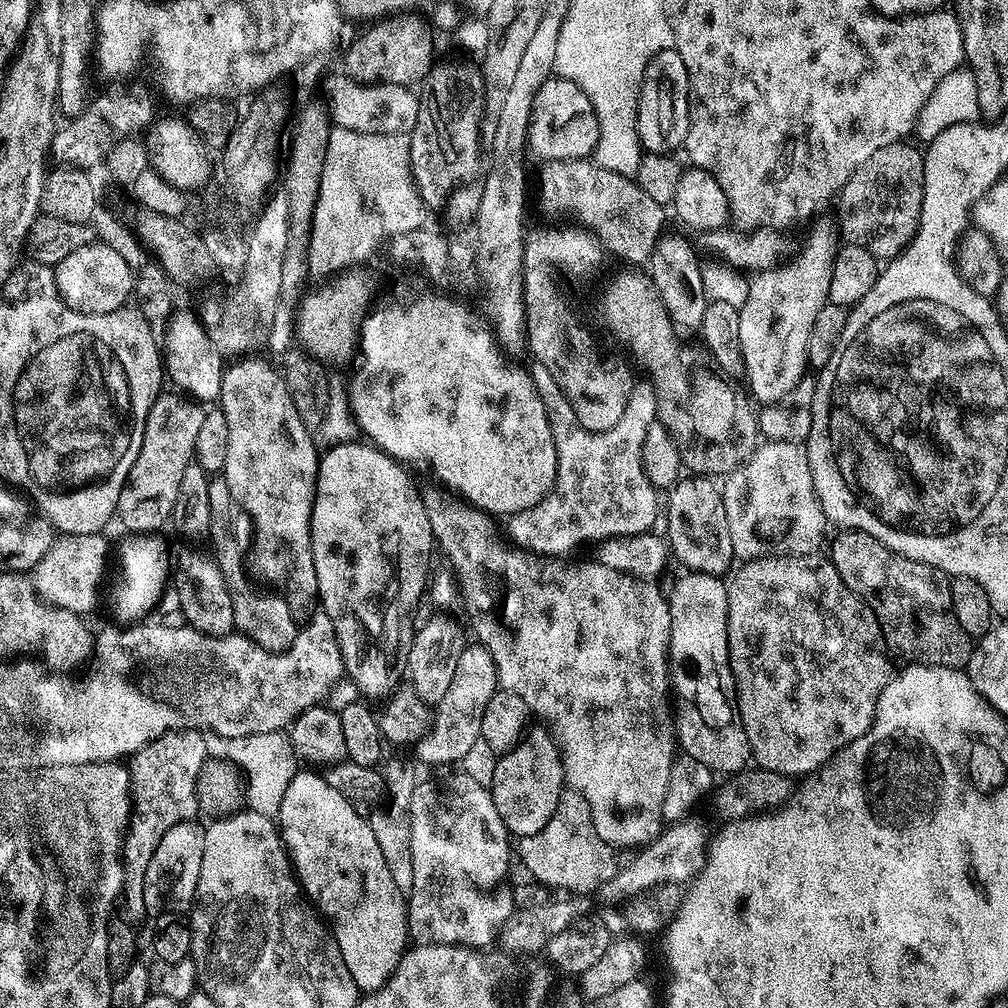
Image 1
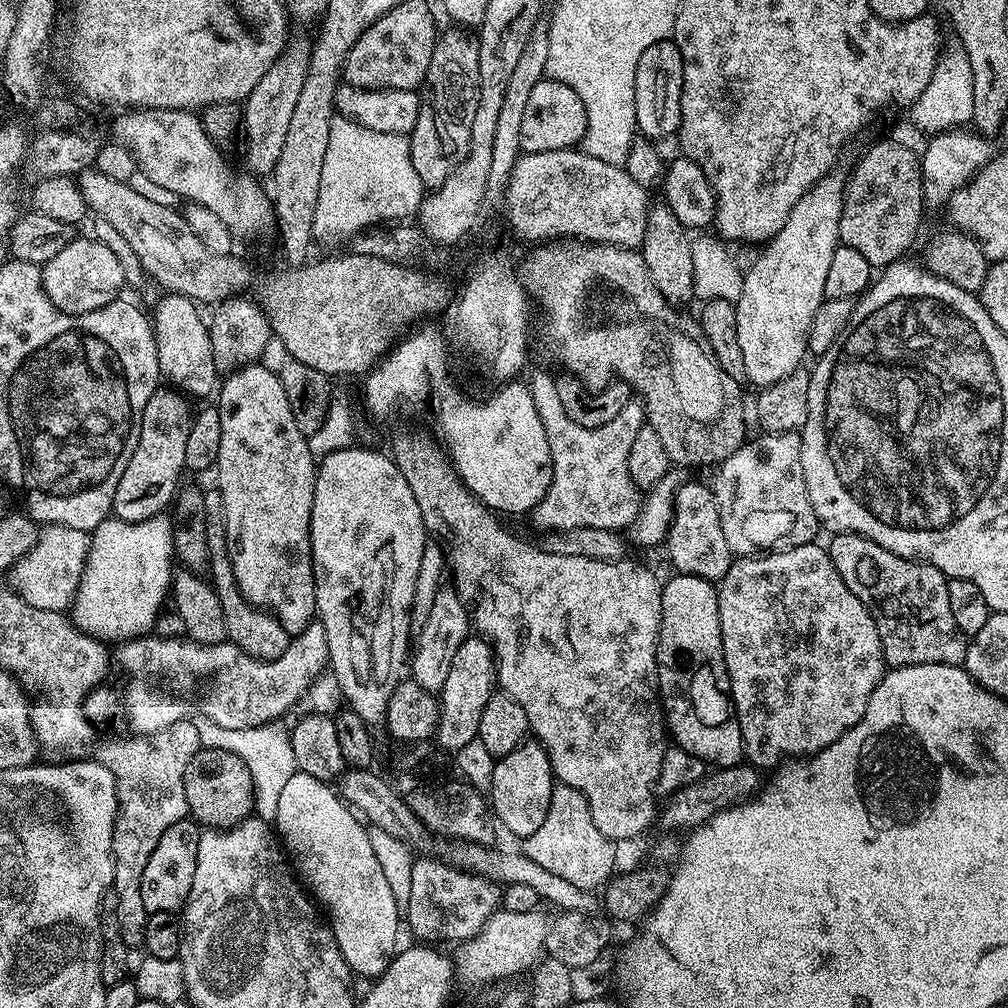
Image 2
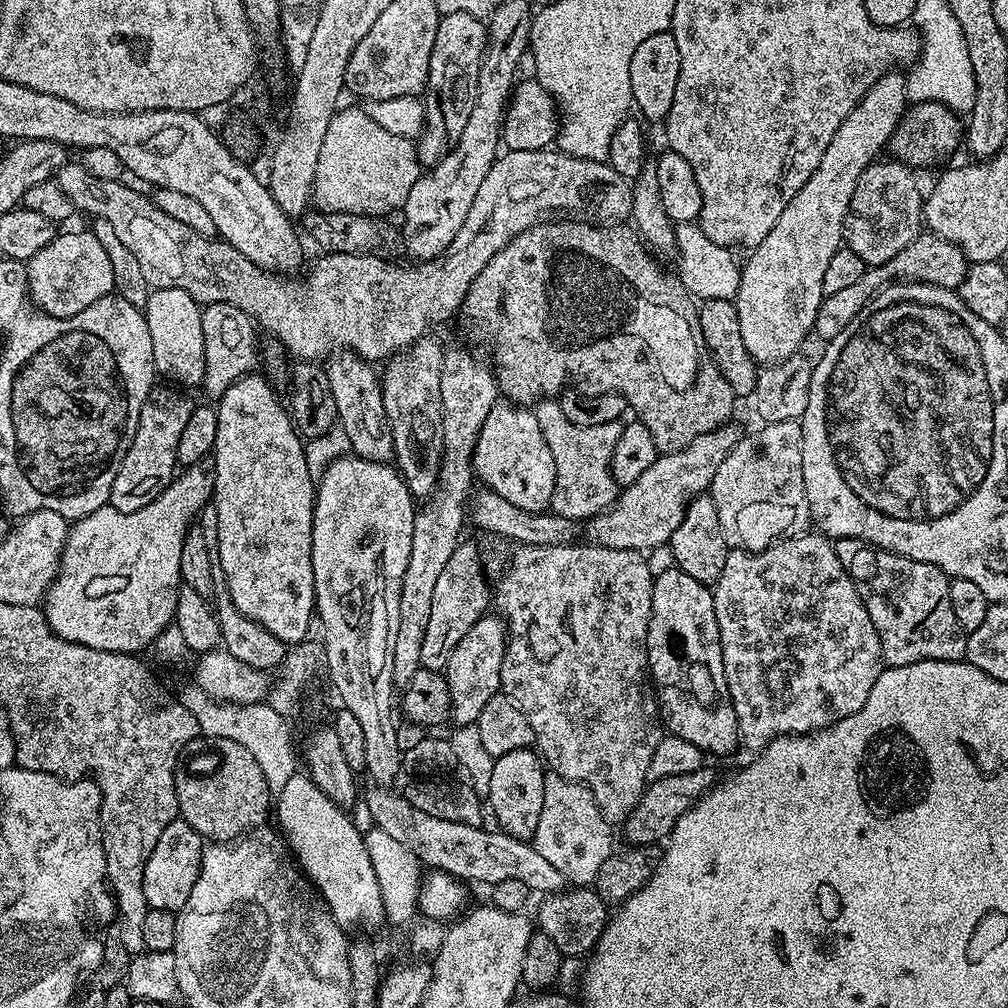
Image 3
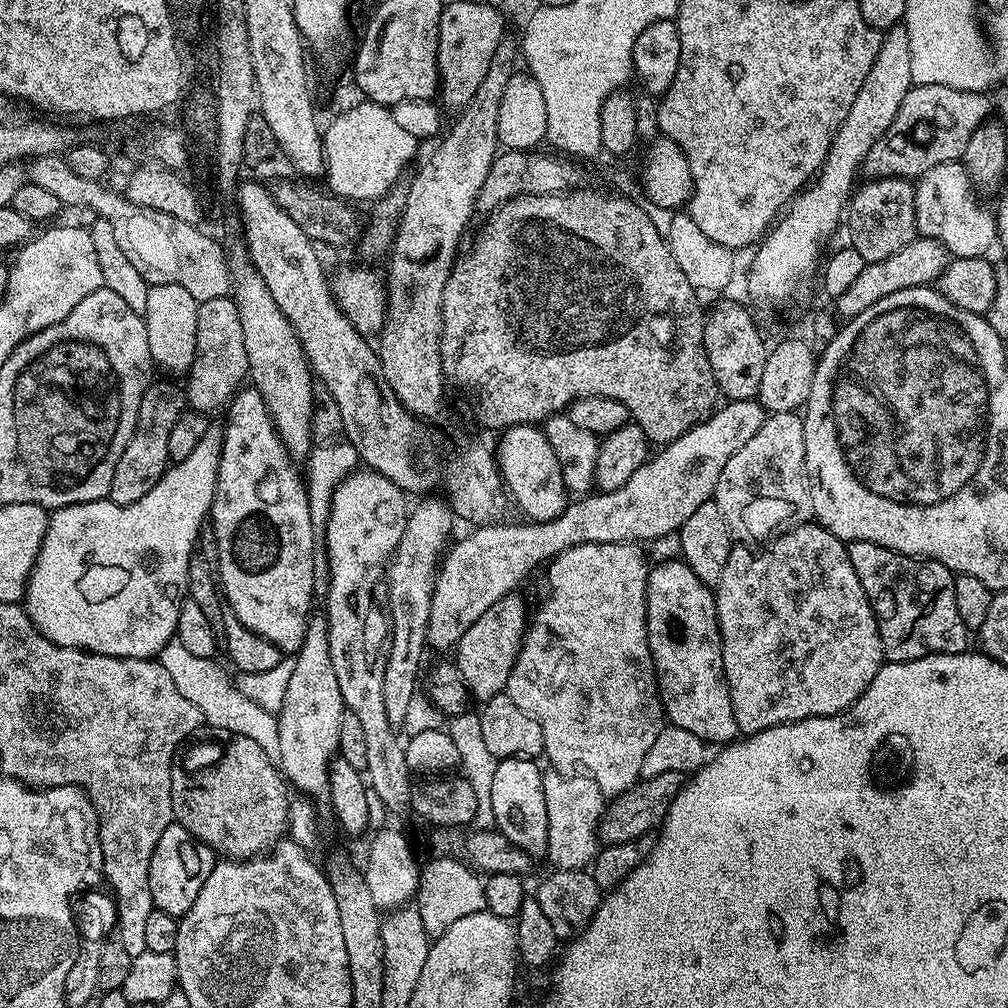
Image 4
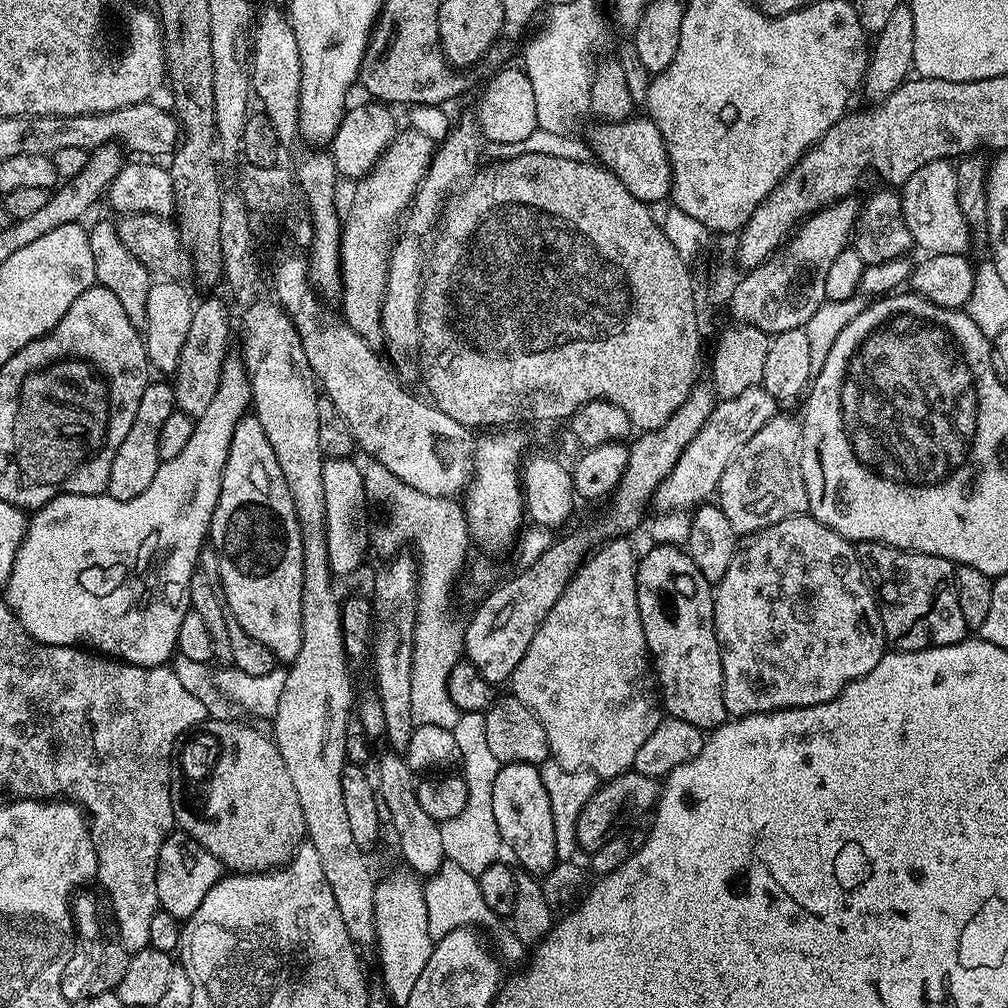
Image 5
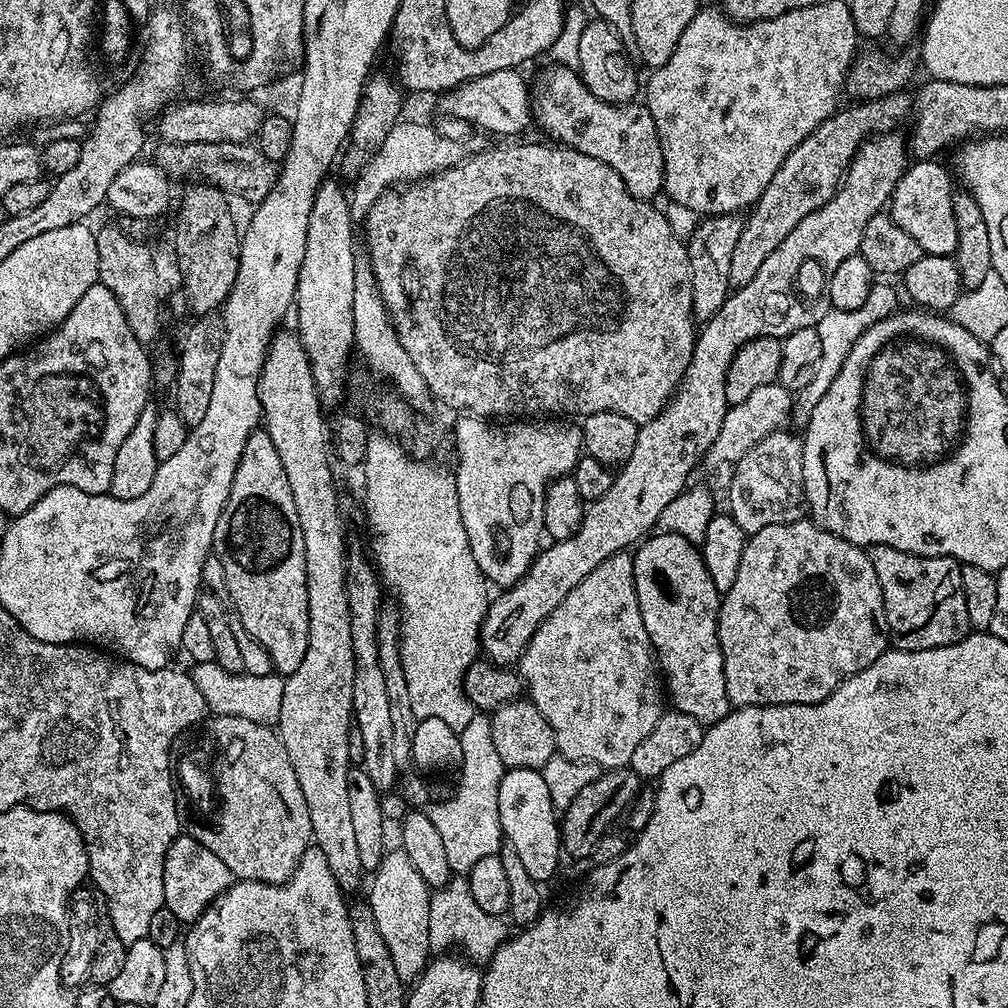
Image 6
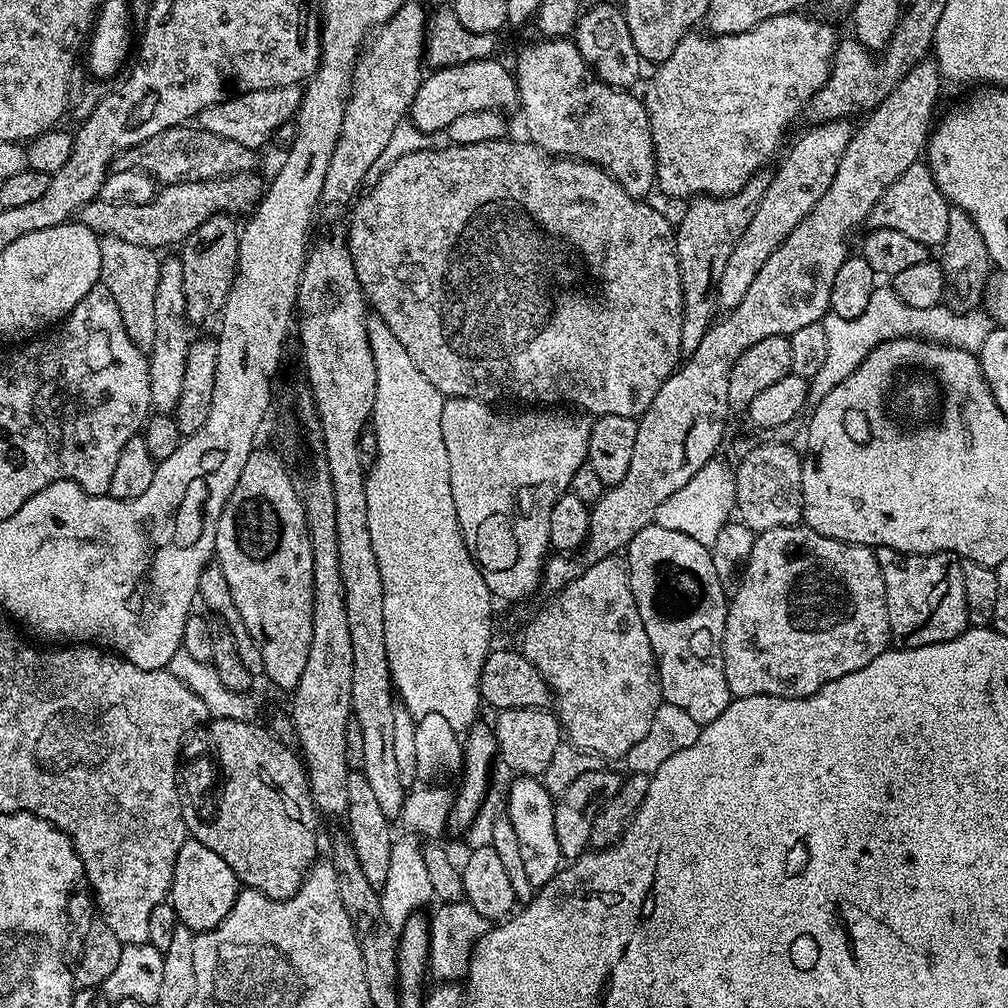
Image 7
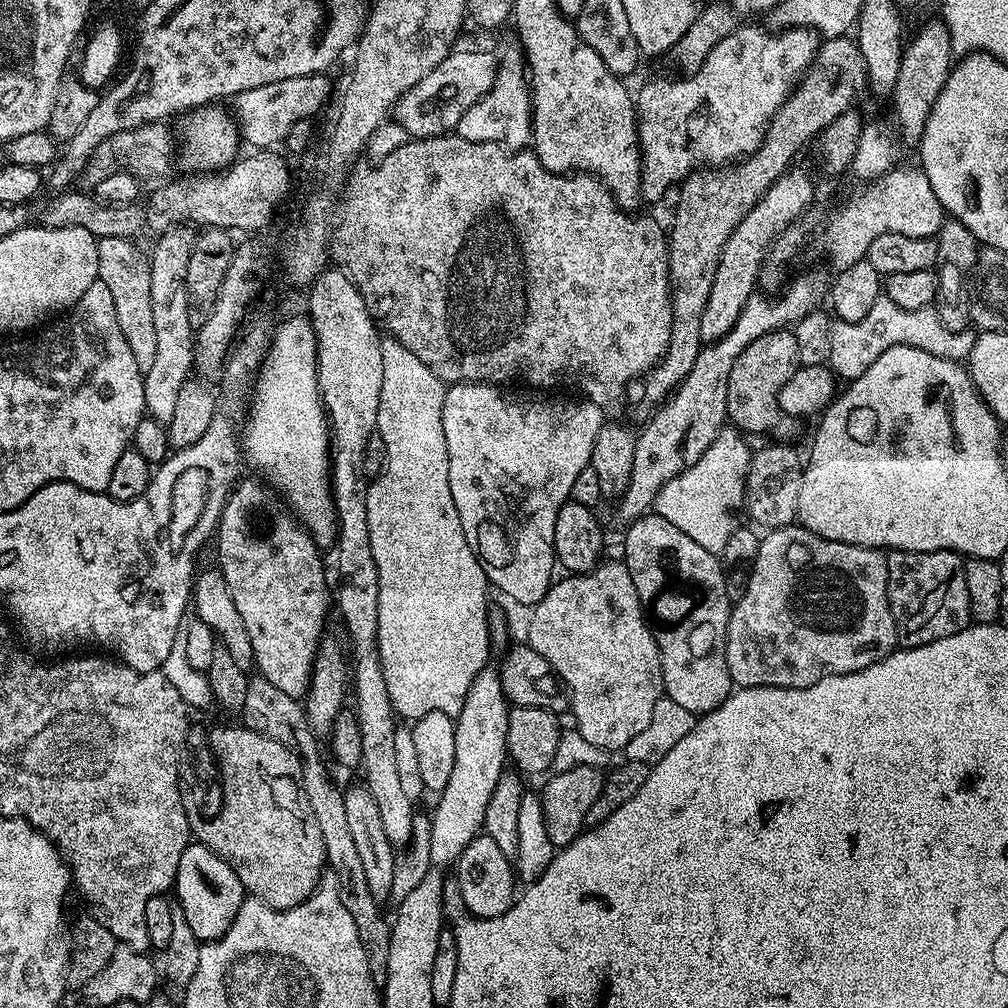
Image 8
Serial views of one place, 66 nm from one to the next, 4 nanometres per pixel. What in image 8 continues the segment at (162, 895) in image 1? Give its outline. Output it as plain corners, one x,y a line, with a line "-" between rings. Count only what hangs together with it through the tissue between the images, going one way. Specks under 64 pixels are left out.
199,842
189,843
188,848
182,850
182,858
178,858
175,892
174,900
186,918
186,926
190,926
190,930
194,930
194,938
202,942
222,938
222,934
230,930
246,899
238,874
234,874
228,863
214,854
214,850

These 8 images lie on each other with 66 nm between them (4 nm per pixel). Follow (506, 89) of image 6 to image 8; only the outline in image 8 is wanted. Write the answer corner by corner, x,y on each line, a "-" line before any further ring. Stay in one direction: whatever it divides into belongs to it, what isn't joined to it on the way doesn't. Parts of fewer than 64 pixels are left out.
453,50
447,59
438,62
418,86
410,86
394,109
394,120
401,124
409,137
442,136
458,126
458,118
480,101
494,86
498,60
488,52
459,52

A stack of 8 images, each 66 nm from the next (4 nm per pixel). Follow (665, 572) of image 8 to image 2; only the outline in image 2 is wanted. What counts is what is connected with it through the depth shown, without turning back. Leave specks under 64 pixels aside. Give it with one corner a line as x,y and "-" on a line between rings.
673,574
660,589
660,638
656,642
660,698
664,705
667,731
671,739
672,736
676,739
673,740
675,747
689,752
716,770
737,767
745,759
742,730
733,722
732,691
722,654
718,600
718,588
713,581

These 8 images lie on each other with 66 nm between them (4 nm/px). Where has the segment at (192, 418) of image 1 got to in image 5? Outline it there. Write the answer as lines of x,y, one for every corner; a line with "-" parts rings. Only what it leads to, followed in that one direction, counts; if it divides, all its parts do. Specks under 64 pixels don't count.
153,379
142,390
142,402
138,406
138,414
134,414
134,426
122,438
122,446
118,446
118,454
114,454
114,463
110,466
110,482
108,483
107,495
110,498
129,500
138,498
154,482
154,474
158,474
161,466
161,458
158,454
159,435
162,434
162,426
166,418
170,418
172,412
177,411
176,389
167,379

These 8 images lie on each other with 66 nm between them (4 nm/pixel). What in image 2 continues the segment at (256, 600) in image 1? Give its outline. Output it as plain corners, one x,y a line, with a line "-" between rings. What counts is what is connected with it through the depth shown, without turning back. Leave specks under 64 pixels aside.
209,487
204,493
206,498
206,546
208,547
208,559
210,561
210,582
216,589
218,598
222,602
222,614
226,614
226,630
228,640
236,644
246,654
250,654
259,660
277,660
286,654
286,650
292,645
293,637
281,626
279,619
273,613
257,608
244,597
242,590
238,590
238,582
234,578
232,558
230,555
230,540
224,537
226,529
226,517
224,515
224,502
219,487

